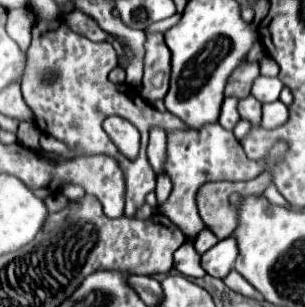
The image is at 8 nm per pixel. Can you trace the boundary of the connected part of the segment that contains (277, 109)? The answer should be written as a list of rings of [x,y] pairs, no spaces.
[[[281,101],[265,103],[263,105],[263,121],[261,121],[261,127],[273,129],[273,127],[285,123],[287,117],[289,117],[289,111],[287,111],[287,107]]]

